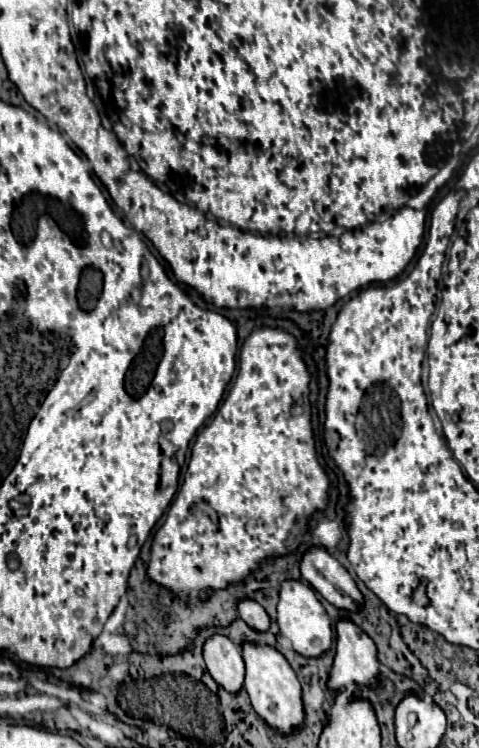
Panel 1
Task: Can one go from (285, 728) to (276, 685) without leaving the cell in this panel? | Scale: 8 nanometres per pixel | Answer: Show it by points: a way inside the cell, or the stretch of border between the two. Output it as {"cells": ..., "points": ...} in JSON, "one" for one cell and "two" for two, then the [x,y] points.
{"cells":"one","points":[[283,707]]}

